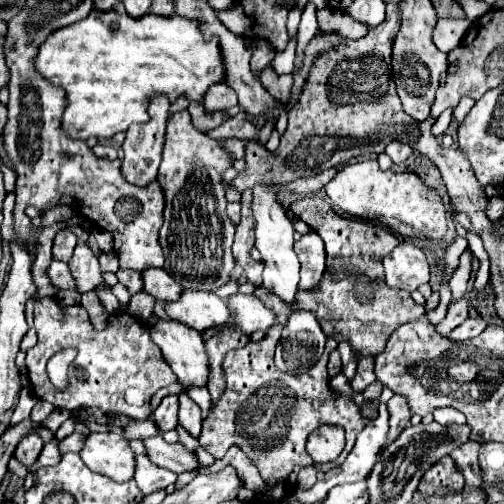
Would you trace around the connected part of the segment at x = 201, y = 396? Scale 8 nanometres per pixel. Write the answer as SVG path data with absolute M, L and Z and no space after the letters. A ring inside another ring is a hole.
M192 387L188 389L188 397L200 405L200 409L204 409L204 417L208 415L208 409L210 409L210 393L206 387Z

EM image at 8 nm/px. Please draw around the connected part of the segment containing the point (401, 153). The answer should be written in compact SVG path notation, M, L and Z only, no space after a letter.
M392 141L392 143L386 145L384 151L390 155L390 159L392 159L394 163L402 163L402 161L406 161L406 159L410 157L412 147L406 145L406 143L400 143L400 141Z

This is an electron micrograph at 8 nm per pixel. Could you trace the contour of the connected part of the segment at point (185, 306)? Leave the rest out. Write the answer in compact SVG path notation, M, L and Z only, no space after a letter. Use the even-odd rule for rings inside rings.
M186 289L180 295L180 301L164 303L164 311L170 319L182 321L196 331L224 325L228 321L228 309L224 301L208 291Z

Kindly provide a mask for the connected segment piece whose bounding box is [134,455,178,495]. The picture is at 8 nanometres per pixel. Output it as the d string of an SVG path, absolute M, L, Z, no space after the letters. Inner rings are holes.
M136 455L134 481L144 491L144 495L150 495L156 489L166 489L176 481L176 477L176 473L154 465L146 455Z

